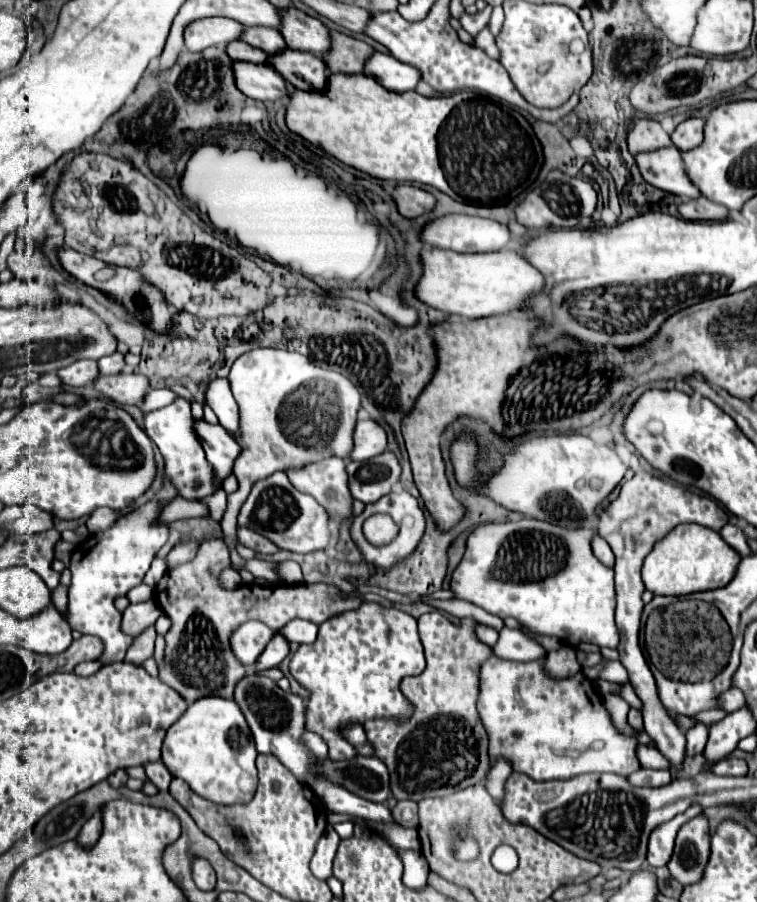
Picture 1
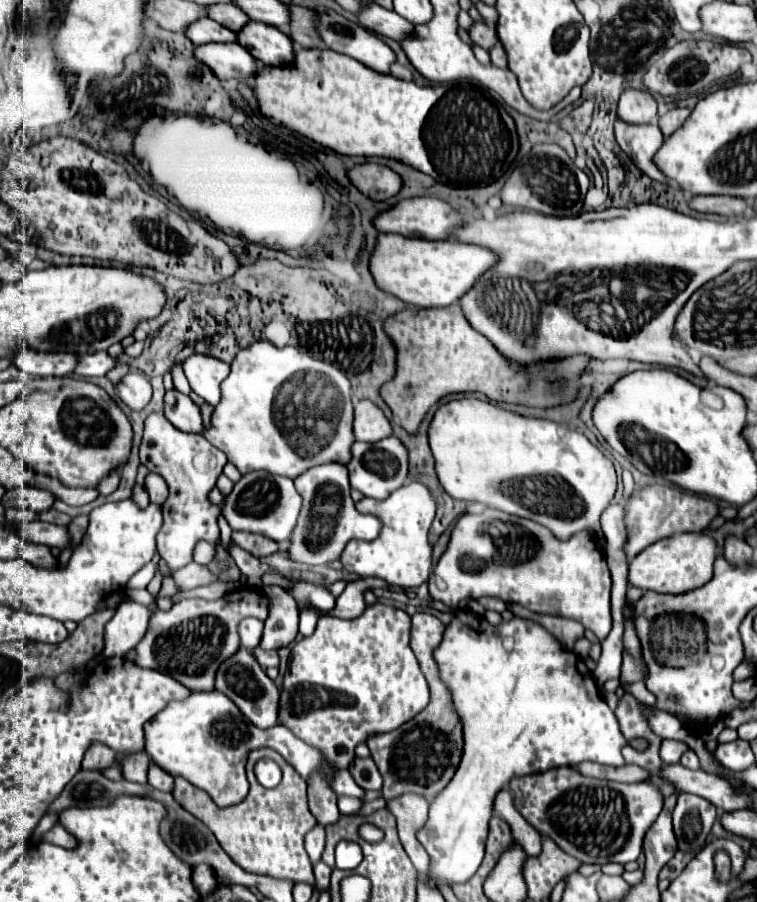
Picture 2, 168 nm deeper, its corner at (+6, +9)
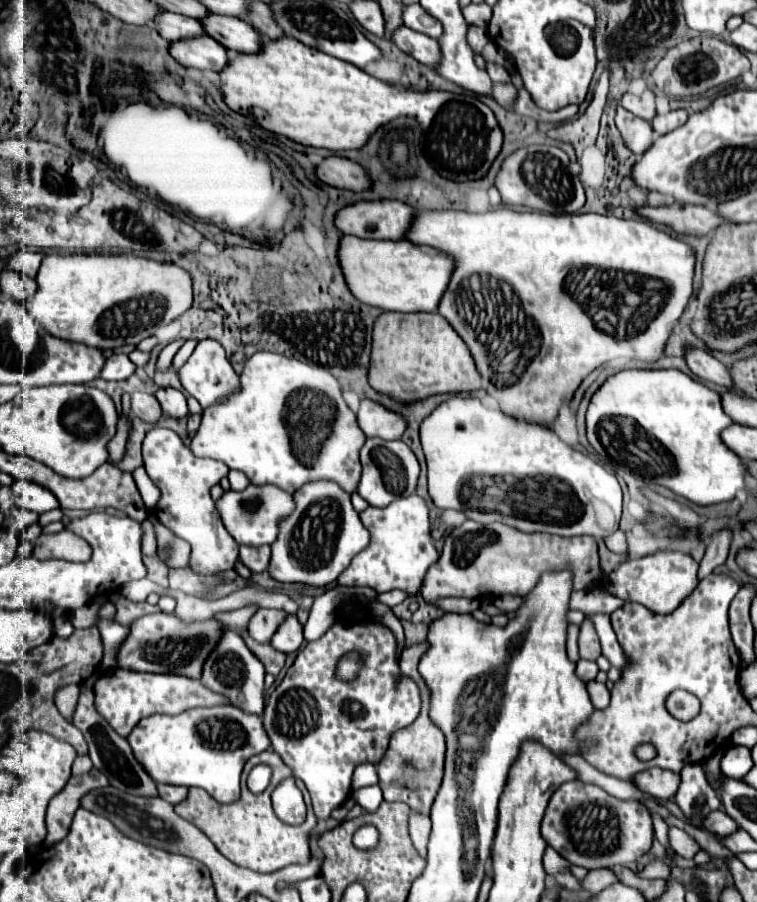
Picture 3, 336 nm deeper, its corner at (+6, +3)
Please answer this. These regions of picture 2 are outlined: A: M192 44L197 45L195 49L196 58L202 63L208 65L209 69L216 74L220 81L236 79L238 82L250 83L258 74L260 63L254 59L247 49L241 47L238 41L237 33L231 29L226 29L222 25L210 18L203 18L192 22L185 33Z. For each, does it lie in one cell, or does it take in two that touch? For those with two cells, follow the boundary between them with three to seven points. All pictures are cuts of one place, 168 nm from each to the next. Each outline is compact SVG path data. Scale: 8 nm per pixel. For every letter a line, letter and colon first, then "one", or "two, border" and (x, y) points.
A: two, border (236, 43), (206, 43), (197, 46)

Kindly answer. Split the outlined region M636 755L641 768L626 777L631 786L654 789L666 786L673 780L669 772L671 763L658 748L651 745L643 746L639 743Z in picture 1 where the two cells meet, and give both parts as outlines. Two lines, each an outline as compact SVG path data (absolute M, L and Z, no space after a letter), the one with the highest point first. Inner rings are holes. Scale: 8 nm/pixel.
M638 744L636 749L636 755L640 761L640 765L643 768L651 768L656 770L669 770L671 763L664 757L664 754L658 750L655 746L647 745L643 746Z
M641 767L633 774L629 774L626 780L631 786L654 789L659 786L666 786L666 784L669 784L673 779L669 770Z

